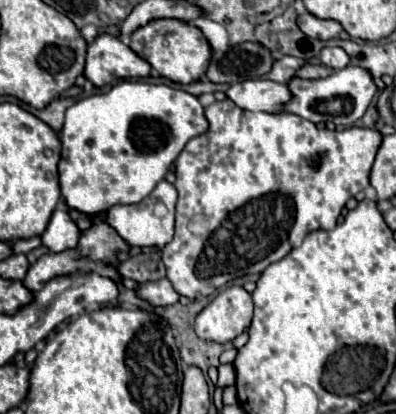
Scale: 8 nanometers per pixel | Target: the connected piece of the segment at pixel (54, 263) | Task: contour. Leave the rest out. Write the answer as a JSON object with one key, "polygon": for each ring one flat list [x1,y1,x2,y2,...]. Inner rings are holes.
{"polygon":[[98,216,98,218,92,218,92,220,94,220,94,224,86,232,82,232,78,248,66,250,66,252,60,252,60,254,46,254,46,256,38,258,28,268,26,278,22,280,22,284,28,290,38,292,50,278,58,276,58,274,72,274,74,270,98,270,98,274,110,274,110,278,114,278,116,282,120,282,120,274,114,268,116,254,120,250,128,250,128,246,126,246,126,242,122,242,122,238,118,238,118,234,114,234,114,230,110,230,110,226,106,226,104,216],[108,262,110,262,110,266,108,266]]}

